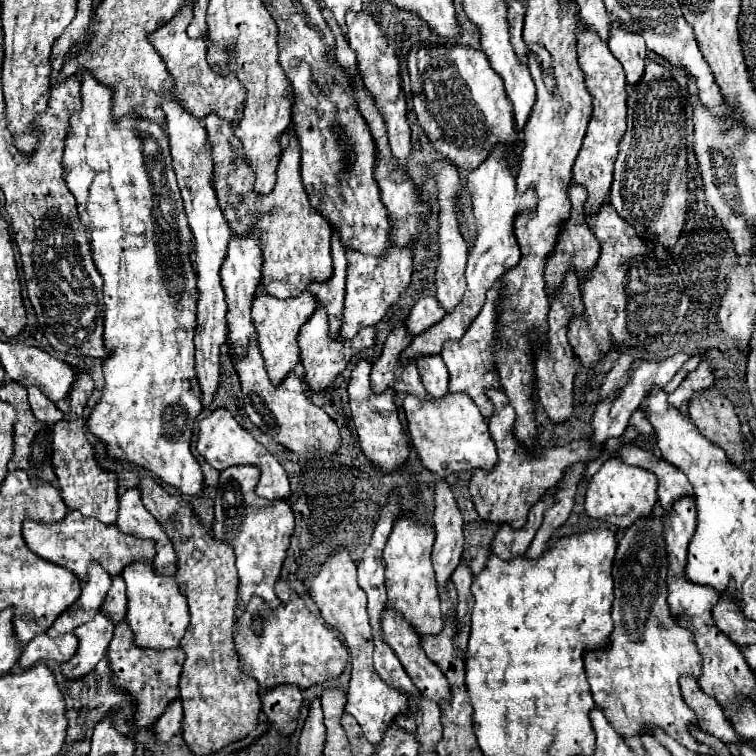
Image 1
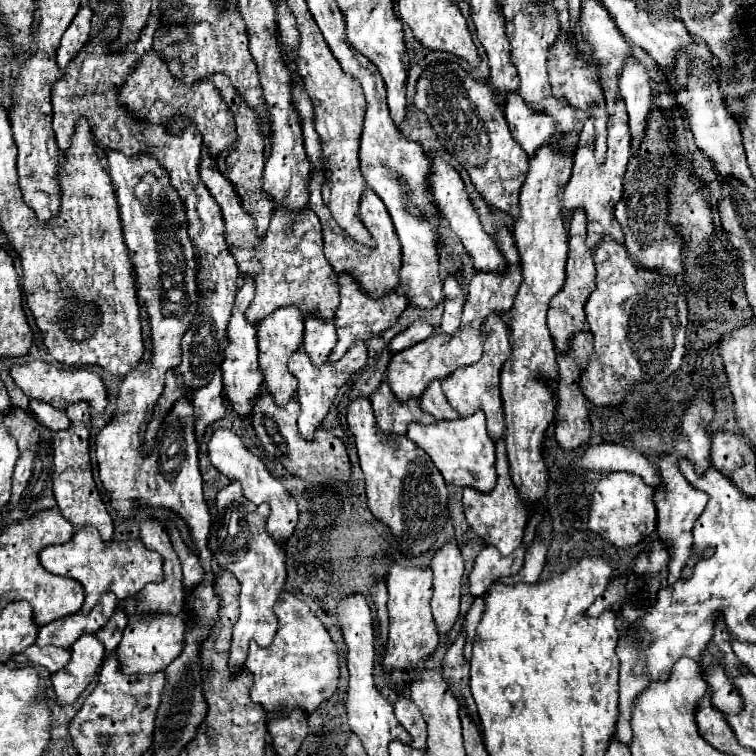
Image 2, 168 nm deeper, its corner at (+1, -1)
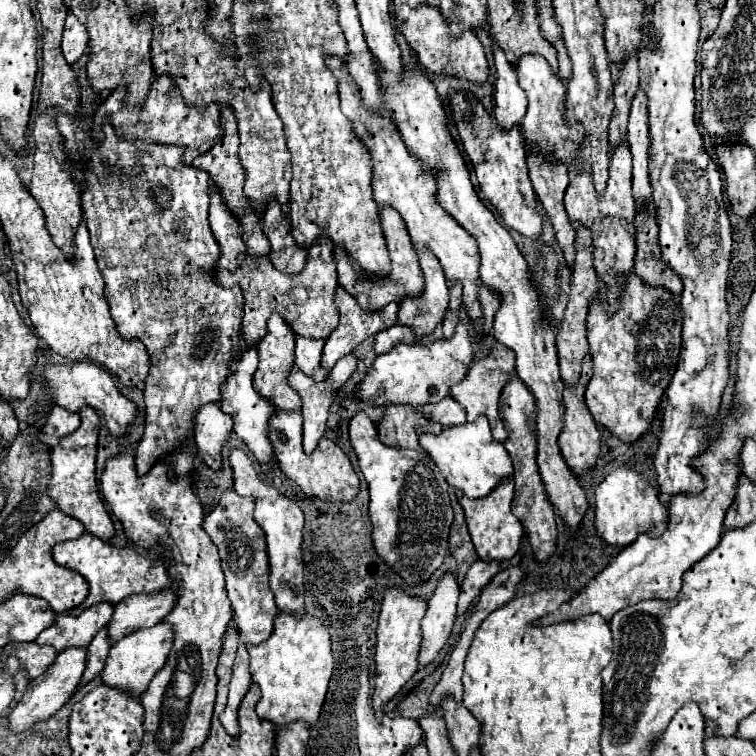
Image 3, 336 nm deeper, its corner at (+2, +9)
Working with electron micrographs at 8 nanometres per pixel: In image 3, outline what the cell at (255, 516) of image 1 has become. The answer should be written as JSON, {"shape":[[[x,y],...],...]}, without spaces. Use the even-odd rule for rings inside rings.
{"shape":[[[227,490],[221,496],[219,506],[203,520],[203,530],[213,540],[213,544],[219,548],[221,566],[227,580],[227,594],[233,606],[233,620],[237,624],[239,632],[239,648],[233,664],[233,676],[229,682],[229,700],[225,712],[219,716],[223,728],[231,736],[239,736],[239,722],[237,722],[237,710],[251,686],[251,674],[249,674],[249,654],[247,644],[257,646],[263,640],[267,640],[273,632],[273,620],[277,616],[277,606],[273,600],[273,592],[269,590],[269,560],[267,560],[267,546],[265,546],[265,534],[259,528],[259,524],[253,520],[255,500],[243,498],[235,490]],[[241,560],[247,560],[247,566],[241,568]]]}

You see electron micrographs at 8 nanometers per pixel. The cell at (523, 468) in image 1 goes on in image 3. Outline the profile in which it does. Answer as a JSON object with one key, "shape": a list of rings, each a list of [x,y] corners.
{"shape":[[[511,478],[503,480],[499,488],[493,490],[493,494],[485,498],[471,500],[463,492],[457,492],[457,498],[465,510],[465,520],[467,520],[467,528],[471,534],[471,542],[481,560],[501,562],[501,560],[513,558],[519,552],[521,538],[523,538],[523,526],[511,512],[511,502],[513,502],[513,480]]]}

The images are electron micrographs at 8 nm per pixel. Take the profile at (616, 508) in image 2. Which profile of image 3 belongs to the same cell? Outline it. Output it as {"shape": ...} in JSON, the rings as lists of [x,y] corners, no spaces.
{"shape":[[[617,468],[595,490],[595,528],[607,544],[625,548],[639,534],[661,536],[667,528],[667,508],[659,502],[657,490],[641,474],[629,468]]]}

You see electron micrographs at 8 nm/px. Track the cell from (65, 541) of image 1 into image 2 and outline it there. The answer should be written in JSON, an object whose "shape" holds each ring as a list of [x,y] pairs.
{"shape":[[[76,526],[74,538],[70,542],[46,546],[40,552],[40,564],[52,574],[74,578],[84,586],[86,598],[82,612],[90,612],[90,608],[104,592],[114,592],[118,600],[124,600],[138,594],[148,582],[162,580],[162,556],[158,552],[144,548],[138,540],[102,540],[100,532],[94,530],[94,526]]]}

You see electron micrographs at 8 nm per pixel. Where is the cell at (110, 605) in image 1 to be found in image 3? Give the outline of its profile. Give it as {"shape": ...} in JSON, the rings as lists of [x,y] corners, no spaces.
{"shape":[[[107,628],[99,630],[99,634],[93,638],[93,642],[89,644],[87,648],[87,666],[85,666],[85,672],[83,672],[83,678],[79,682],[79,690],[91,682],[95,676],[101,674],[103,666],[105,666],[105,660],[107,660],[107,654],[111,650],[111,644],[107,640]]]}

